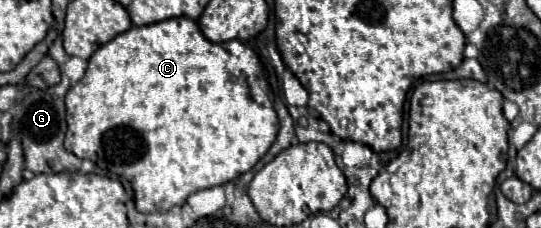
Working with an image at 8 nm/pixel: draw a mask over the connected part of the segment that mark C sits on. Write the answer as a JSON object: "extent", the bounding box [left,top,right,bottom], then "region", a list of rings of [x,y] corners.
{"extent":[65,16,279,212],"region":[[[185,16],[169,18],[169,20],[147,24],[147,26],[133,26],[131,30],[115,36],[111,42],[103,44],[89,58],[89,68],[81,82],[83,82],[83,86],[71,86],[65,96],[67,126],[69,126],[67,138],[65,138],[65,148],[79,158],[93,160],[99,168],[103,168],[111,174],[131,178],[129,182],[133,184],[135,206],[139,212],[161,212],[161,210],[169,210],[171,206],[183,206],[189,194],[193,194],[197,190],[221,186],[225,182],[239,178],[241,174],[249,172],[259,162],[259,158],[269,150],[269,146],[275,142],[277,132],[279,132],[279,118],[273,108],[269,84],[267,84],[259,56],[239,40],[231,40],[231,42],[223,42],[223,44],[215,44],[215,42],[207,40],[203,36],[203,32],[199,30],[199,24]]]}

